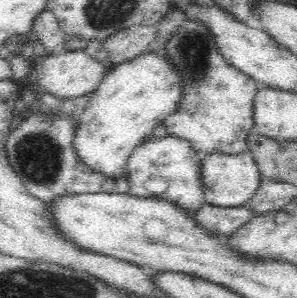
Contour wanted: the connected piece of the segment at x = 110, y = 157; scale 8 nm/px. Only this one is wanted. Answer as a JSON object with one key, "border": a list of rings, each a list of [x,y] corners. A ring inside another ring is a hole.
{"border":[[[147,52],[107,71],[76,121],[73,147],[83,166],[111,180],[124,176],[133,150],[177,109],[182,79],[169,60]]]}

